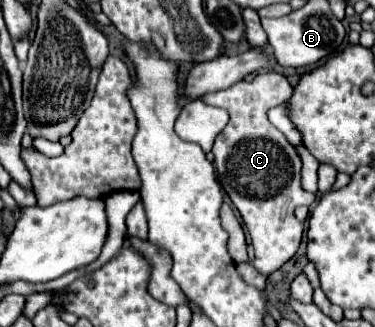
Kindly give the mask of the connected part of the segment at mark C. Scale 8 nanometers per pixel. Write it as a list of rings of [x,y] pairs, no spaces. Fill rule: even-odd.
[[[267,71],[201,97],[206,104],[229,113],[229,123],[213,145],[215,171],[249,229],[255,247],[253,265],[263,275],[271,275],[295,255],[301,243],[303,223],[295,219],[293,211],[301,203],[315,201],[315,195],[301,187],[301,159],[295,147],[267,119],[267,111],[285,103],[291,93],[293,87],[281,73]]]

